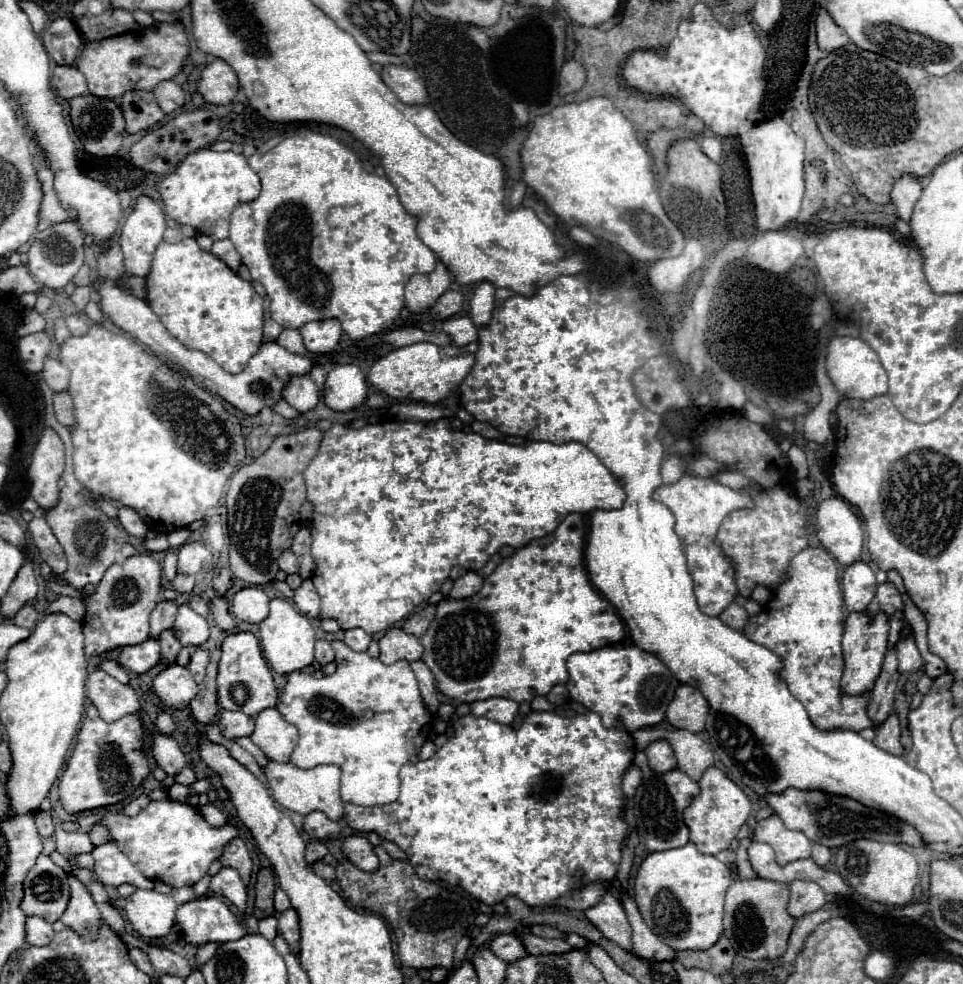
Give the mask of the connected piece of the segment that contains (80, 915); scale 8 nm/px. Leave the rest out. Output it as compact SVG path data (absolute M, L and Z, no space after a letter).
M68 876L68 882L70 882L70 902L60 920L68 928L74 928L78 934L82 934L86 940L94 940L102 924L98 906L92 900L88 888L76 876Z

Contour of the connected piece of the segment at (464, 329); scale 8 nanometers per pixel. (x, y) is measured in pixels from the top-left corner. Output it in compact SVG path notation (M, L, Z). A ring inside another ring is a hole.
M456 316L456 318L444 320L442 330L454 340L454 346L460 346L460 348L478 340L478 330L476 330L474 322L466 316Z

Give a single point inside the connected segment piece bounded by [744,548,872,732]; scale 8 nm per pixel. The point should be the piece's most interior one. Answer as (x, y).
(804, 622)

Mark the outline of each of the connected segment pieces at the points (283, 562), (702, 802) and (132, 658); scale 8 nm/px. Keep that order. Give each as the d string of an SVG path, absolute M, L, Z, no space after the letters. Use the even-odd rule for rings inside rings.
M284 550L278 558L278 566L280 570L284 570L286 574L296 574L298 572L298 560L296 556L292 554L292 550Z
M716 766L708 768L698 780L700 796L684 812L684 822L690 828L690 842L694 842L704 854L718 854L730 848L730 842L736 838L738 830L750 816L748 796Z
M148 638L142 644L126 646L122 648L118 662L122 668L132 670L136 674L148 672L150 668L160 664L160 642L156 638Z

